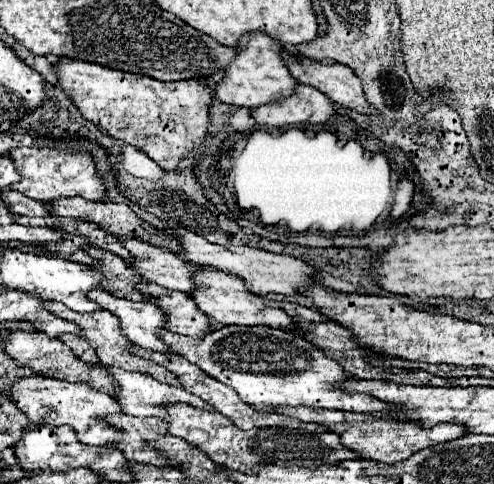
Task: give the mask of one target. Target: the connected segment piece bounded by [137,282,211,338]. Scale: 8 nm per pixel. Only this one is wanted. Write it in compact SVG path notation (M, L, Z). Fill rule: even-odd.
M143 282L143 286L137 286L137 290L141 290L141 294L149 294L151 298L155 298L155 306L165 314L165 328L169 332L193 336L193 338L201 338L209 334L211 320L209 316L197 310L189 294L167 290L163 286L155 286L149 282Z

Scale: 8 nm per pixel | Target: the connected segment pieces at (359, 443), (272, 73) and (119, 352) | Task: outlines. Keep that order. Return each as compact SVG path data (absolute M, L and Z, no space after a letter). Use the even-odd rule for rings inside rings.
M289 408L285 410L287 416L293 416L301 422L313 422L313 424L321 424L325 426L329 432L339 434L341 444L349 450L353 450L355 454L359 454L359 458L363 460L375 460L375 462L383 462L383 464L393 464L399 460L409 458L411 454L433 446L433 444L441 444L453 438L459 438L465 434L465 428L455 426L455 424L437 424L431 430L421 428L417 422L397 422L397 420L389 420L377 414L357 414L357 412L341 412L341 410L309 410L309 408Z
M261 32L243 34L235 50L237 50L237 56L223 70L223 76L217 82L217 88L213 90L219 102L231 104L231 106L253 108L253 106L261 106L271 100L281 100L293 94L293 86L297 86L297 80L293 80L293 76L289 74L289 68L285 60L281 58L281 50L285 48L277 40Z
M45 302L45 310L49 310L51 314L57 314L57 318L63 318L63 320L67 320L67 322L77 324L77 326L81 328L81 334L77 334L77 336L79 336L79 338L85 338L85 340L97 350L97 356L99 356L99 360L101 360L105 366L117 366L117 368L123 368L123 370L127 370L127 372L149 374L149 376L157 378L159 382L173 384L173 386L181 388L179 380L177 380L169 370L165 370L163 366L159 366L159 364L155 364L155 362L149 362L149 360L143 360L143 358L131 354L129 348L131 348L133 344L121 334L119 326L117 326L117 318L115 318L113 314L109 314L109 312L105 312L105 310L95 310L95 312L83 312L83 314L81 314L81 312L69 310L69 308L67 308L65 304L61 304L61 302Z

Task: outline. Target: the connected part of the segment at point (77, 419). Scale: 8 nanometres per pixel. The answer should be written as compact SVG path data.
M33 376L33 378L25 378L21 382L15 382L13 386L9 386L9 390L5 394L7 394L7 398L11 398L15 402L17 410L21 410L29 418L29 422L55 424L55 426L67 424L69 428L75 430L79 442L85 442L89 446L109 446L115 440L119 440L123 434L123 432L111 428L109 424L105 424L103 420L97 420L103 414L121 412L121 408L109 394L95 390L89 384L83 384L83 382L71 384L65 380Z

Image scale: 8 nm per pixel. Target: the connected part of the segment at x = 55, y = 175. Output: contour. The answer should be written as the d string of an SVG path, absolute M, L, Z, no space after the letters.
M15 148L9 150L1 156L13 158L17 172L21 174L21 180L15 182L11 188L19 190L21 194L33 198L33 200L41 200L41 202L51 202L55 198L73 198L73 196L81 196L85 200L97 202L105 198L105 184L101 182L101 178L97 176L95 170L95 162L89 154L83 152L59 152L53 148Z

